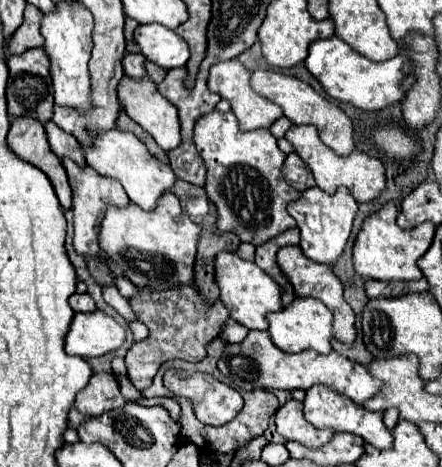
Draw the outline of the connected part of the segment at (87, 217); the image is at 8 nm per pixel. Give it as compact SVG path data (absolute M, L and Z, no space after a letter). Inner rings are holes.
M66 157L66 161L62 161L66 171L68 171L68 179L72 185L72 211L74 211L74 249L82 255L82 257L96 257L100 255L100 247L98 247L98 229L100 229L100 221L104 219L104 211L108 205L116 205L116 207L124 207L128 205L128 195L124 193L122 185L118 185L118 181L110 179L110 177L102 177L100 173L94 173L94 169L90 169L86 165L86 169L82 169L80 165L74 165L74 161L70 161Z

